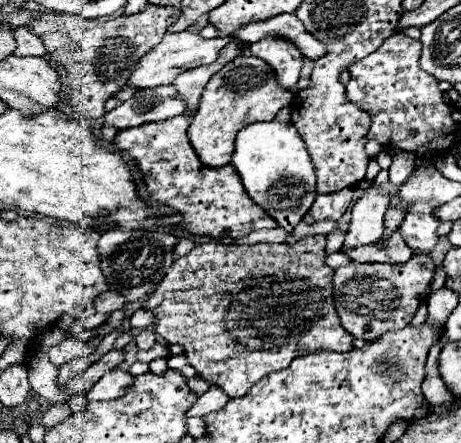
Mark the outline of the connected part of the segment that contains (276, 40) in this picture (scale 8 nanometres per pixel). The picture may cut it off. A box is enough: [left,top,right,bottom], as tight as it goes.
[249,35,303,89]

